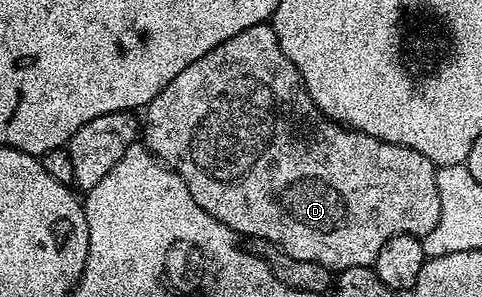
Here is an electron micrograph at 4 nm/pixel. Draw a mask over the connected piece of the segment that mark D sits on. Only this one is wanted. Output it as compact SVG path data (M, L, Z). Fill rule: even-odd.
M269 23L248 26L248 30L240 30L228 42L220 42L216 50L208 50L204 58L192 62L152 102L144 109L144 144L151 156L162 161L167 168L171 168L176 175L188 186L188 194L196 198L196 206L212 218L216 218L224 226L228 226L242 238L266 240L274 244L284 254L304 262L316 262L320 266L333 270L335 273L343 272L346 268L368 268L373 265L376 254L380 254L380 246L388 242L393 236L416 236L423 238L435 229L440 219L440 195L436 188L436 165L424 154L412 150L408 146L400 146L392 142L384 142L380 138L372 138L354 128L348 128L329 120L319 112L312 102L310 95L302 84L296 66L280 50L280 42L276 38L273 27Z

